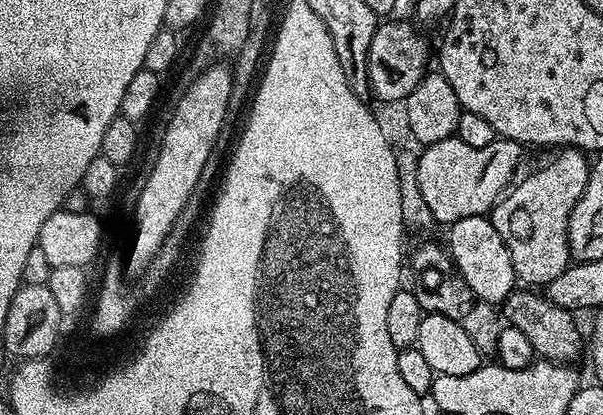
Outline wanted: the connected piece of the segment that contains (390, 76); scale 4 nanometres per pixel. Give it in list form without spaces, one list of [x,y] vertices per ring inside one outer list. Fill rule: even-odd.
[[[395,20],[380,21],[379,26],[373,32],[373,44],[369,44],[369,84],[371,85],[371,94],[379,97],[383,102],[402,103],[421,84],[421,80],[429,73],[427,61],[432,61],[433,50],[427,47],[427,42],[410,26],[407,22],[391,22]]]

